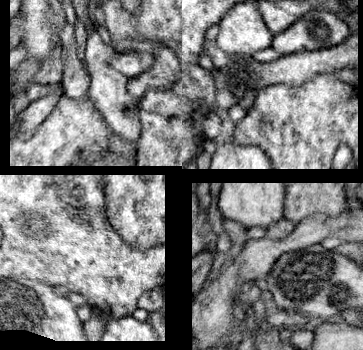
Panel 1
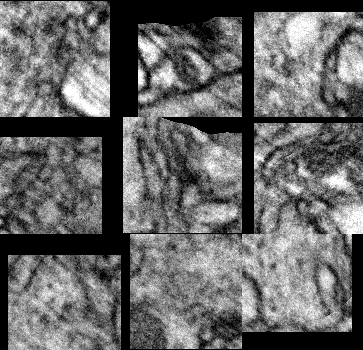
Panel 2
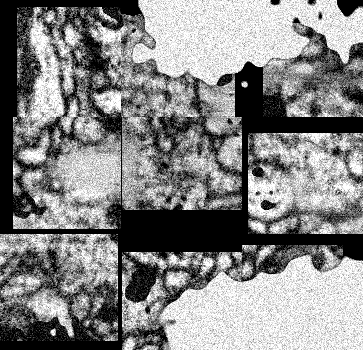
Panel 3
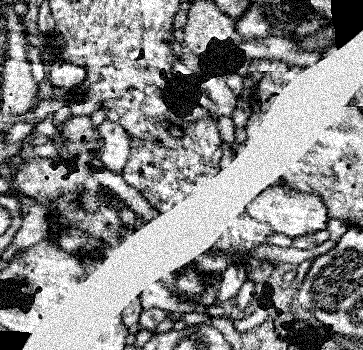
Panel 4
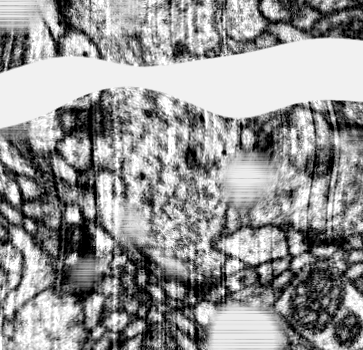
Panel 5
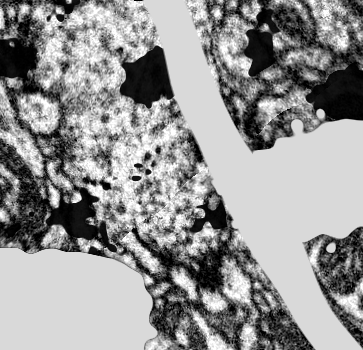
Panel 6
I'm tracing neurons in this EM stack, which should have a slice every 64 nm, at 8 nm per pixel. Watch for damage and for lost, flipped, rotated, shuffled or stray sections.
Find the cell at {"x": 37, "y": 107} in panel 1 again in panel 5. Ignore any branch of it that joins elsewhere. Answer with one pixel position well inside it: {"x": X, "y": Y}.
{"x": 14, "y": 198}

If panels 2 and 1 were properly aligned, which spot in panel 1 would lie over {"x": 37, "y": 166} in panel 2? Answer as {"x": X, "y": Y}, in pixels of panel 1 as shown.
{"x": 208, "y": 265}

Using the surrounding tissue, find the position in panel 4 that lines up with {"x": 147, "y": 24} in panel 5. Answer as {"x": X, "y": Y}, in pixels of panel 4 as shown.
{"x": 121, "y": 37}

